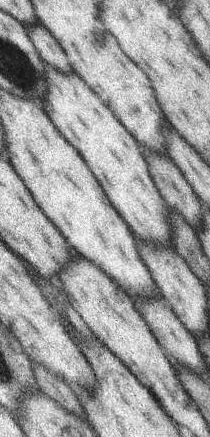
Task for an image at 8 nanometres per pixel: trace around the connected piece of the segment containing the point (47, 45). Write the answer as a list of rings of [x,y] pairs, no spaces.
[[[29,25],[26,29],[28,30],[29,39],[35,45],[35,49],[37,49],[37,53],[39,53],[45,66],[49,65],[49,67],[53,67],[61,73],[73,73],[65,51],[43,25]]]

